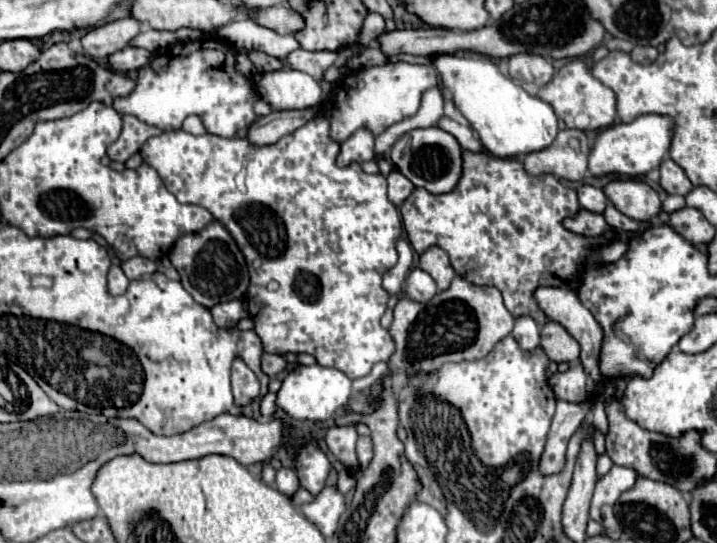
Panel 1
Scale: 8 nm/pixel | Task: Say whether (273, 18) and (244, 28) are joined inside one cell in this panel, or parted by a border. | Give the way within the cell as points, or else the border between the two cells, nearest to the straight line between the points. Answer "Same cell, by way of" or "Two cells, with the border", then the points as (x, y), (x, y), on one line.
Two cells, with the border (253, 16), (254, 22), (259, 23), (259, 25), (262, 25), (263, 27), (268, 27), (270, 30), (277, 31), (278, 34), (294, 35)

